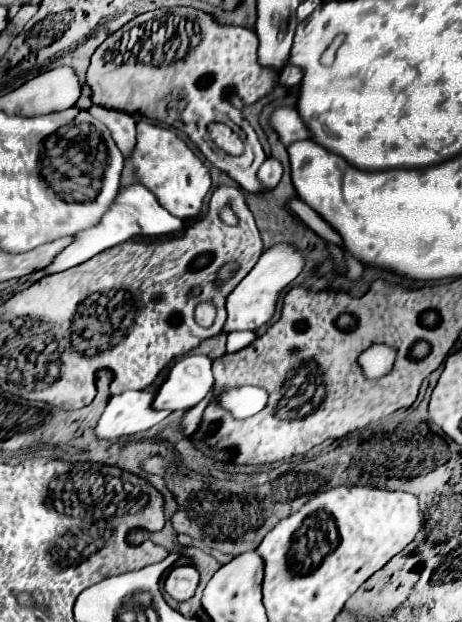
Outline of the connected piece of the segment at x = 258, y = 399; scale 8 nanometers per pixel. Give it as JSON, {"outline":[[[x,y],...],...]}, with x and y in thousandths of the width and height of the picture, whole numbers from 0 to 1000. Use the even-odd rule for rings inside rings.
{"outline":[[[524,621],[524,624],[494,627],[472,643],[494,662],[506,666],[506,672],[524,675],[524,672],[558,666],[576,653],[580,630],[567,624],[550,624],[550,621]]]}

